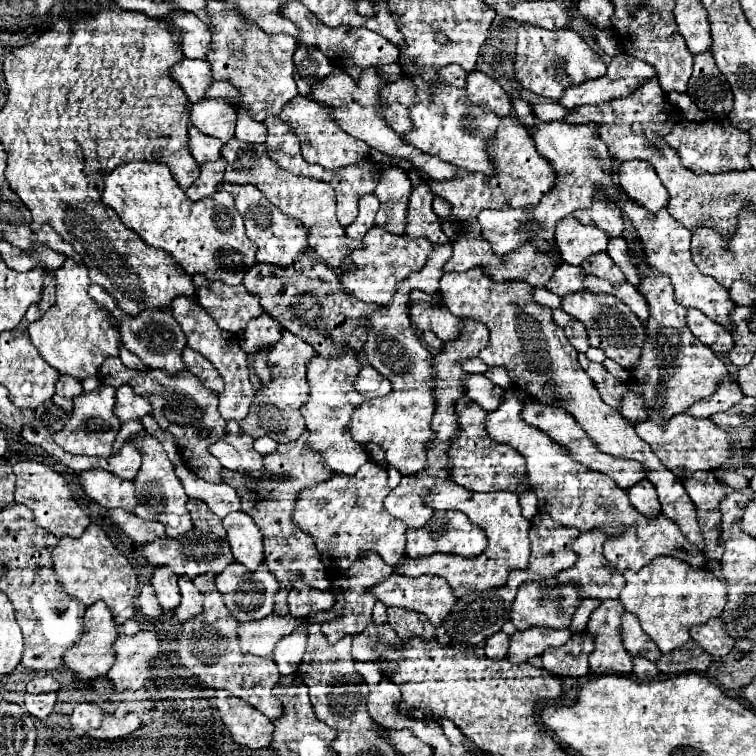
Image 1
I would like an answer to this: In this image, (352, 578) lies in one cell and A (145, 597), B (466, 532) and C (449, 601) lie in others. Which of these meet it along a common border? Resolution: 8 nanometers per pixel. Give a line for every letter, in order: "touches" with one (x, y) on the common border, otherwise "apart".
A: apart
B: apart
C: touches (383, 579)

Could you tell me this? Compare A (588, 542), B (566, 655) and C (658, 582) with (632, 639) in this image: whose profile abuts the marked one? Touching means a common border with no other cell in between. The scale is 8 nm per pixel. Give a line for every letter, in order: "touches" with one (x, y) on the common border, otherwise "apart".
A: apart
B: apart
C: touches (644, 630)

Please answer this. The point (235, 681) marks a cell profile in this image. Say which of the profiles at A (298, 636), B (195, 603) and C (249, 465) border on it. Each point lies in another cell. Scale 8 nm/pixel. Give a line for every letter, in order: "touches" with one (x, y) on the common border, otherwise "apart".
A: touches (276, 666)
B: touches (202, 604)
C: apart

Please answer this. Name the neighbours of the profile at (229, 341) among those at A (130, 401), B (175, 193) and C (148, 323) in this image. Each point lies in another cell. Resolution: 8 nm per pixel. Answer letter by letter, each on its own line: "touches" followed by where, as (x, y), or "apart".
A: apart
B: touches (202, 274)
C: touches (179, 325)

